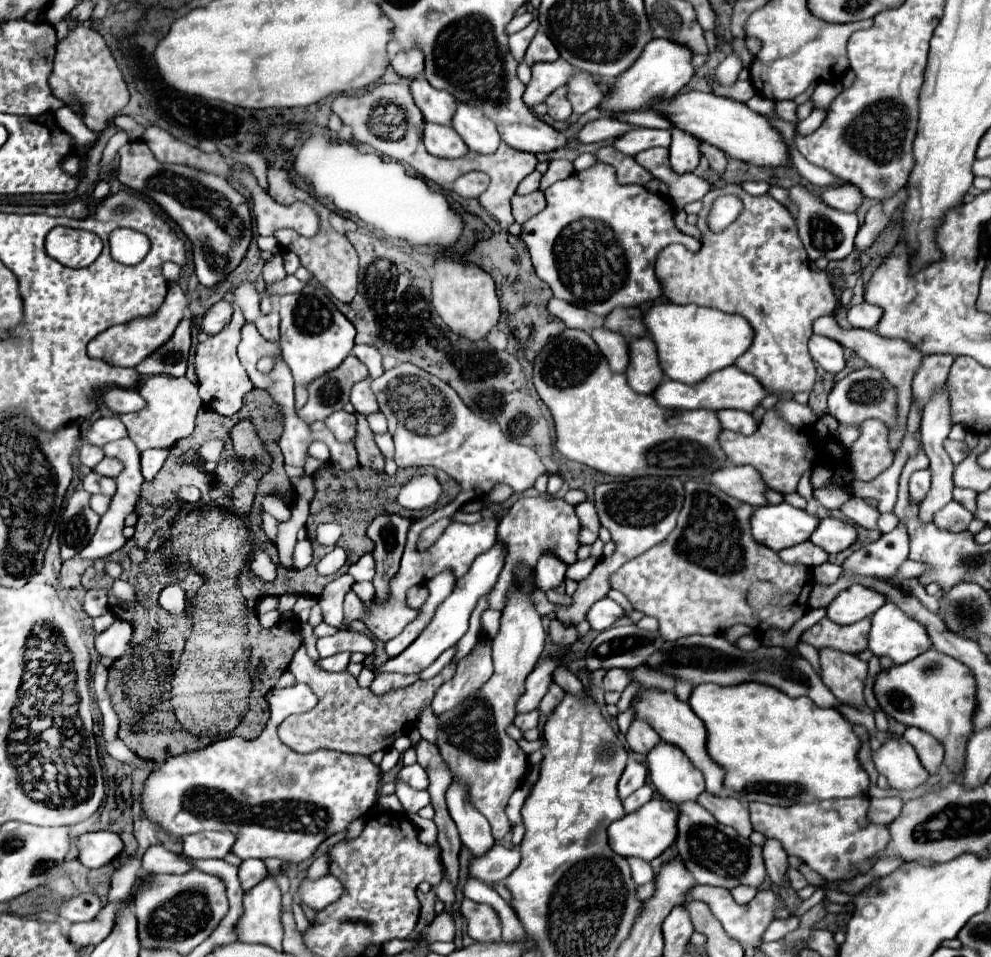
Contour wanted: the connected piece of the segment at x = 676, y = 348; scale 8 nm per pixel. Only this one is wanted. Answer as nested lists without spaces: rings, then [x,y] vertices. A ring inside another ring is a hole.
[[[654,304],[644,314],[648,336],[656,342],[658,358],[664,374],[670,380],[684,384],[698,384],[702,378],[732,366],[742,356],[754,338],[754,330],[740,314],[726,314],[716,308],[704,308],[696,304]]]

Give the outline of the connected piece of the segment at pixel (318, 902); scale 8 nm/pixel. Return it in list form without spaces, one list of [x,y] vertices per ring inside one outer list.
[[[326,874],[320,880],[304,878],[300,884],[300,890],[298,890],[302,904],[306,904],[308,908],[312,908],[316,912],[324,910],[326,906],[336,902],[336,898],[342,896],[342,892],[344,892],[344,888],[342,888],[340,880],[334,878],[332,874]]]

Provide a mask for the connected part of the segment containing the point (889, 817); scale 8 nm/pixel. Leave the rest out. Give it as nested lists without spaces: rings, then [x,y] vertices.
[[[894,796],[894,798],[872,798],[870,802],[870,820],[876,824],[890,824],[894,818],[898,818],[902,808],[902,798]]]

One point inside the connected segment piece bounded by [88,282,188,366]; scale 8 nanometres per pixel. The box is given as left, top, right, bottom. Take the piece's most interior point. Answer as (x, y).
(128, 344)

